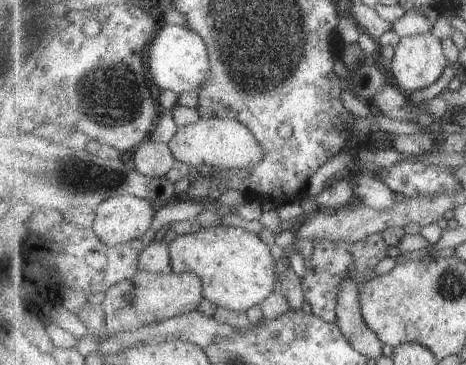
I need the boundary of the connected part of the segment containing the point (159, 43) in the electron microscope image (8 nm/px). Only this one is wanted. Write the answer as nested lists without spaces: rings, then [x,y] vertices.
[[[161,23],[160,31],[152,40],[148,66],[157,90],[171,90],[180,95],[197,90],[207,78],[212,62],[204,38],[188,26]]]

